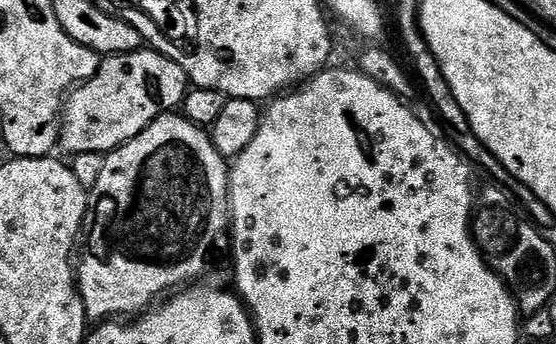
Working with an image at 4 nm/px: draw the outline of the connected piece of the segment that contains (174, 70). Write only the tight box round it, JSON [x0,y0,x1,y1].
[61,48,189,154]

